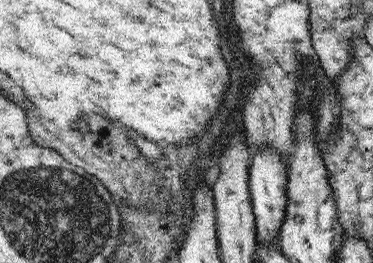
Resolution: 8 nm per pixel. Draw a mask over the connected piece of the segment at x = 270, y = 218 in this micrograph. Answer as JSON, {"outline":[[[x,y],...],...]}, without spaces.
{"outline":[[[264,145],[252,153],[249,171],[250,200],[253,215],[257,220],[258,243],[272,243],[279,236],[279,229],[286,216],[289,176],[286,171],[286,163],[274,149]]]}

